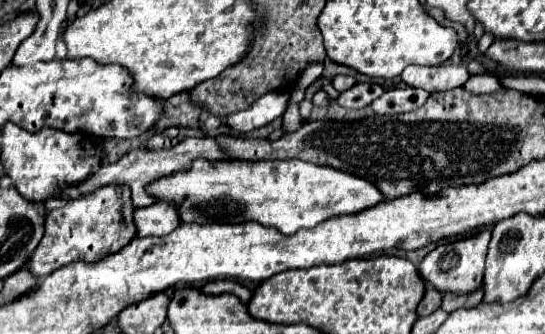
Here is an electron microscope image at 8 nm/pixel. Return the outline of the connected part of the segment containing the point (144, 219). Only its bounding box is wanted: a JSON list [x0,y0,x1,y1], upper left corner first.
[134,202,180,236]

